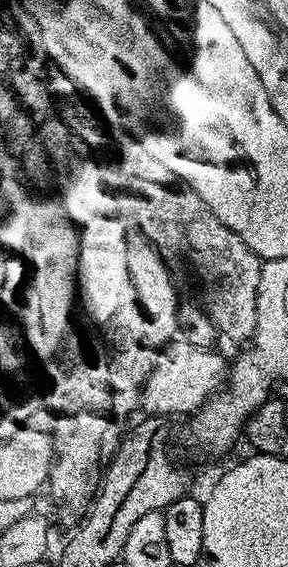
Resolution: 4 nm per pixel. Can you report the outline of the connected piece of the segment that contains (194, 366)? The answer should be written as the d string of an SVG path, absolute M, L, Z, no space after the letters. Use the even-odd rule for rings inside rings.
M174 340L159 353L156 364L142 389L141 409L147 415L193 415L209 398L214 397L228 374L227 359L217 354L217 349L197 346L185 340Z

